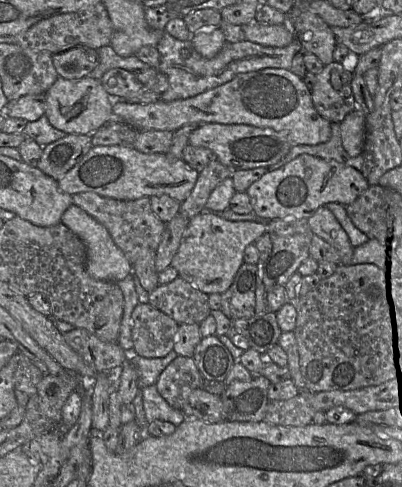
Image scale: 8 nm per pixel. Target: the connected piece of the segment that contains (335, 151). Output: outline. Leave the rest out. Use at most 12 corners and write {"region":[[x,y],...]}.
{"region":[[340,123],[331,124],[331,137],[316,145],[292,146],[268,172],[301,154],[354,167],[361,171],[362,154],[351,157],[342,145]]}

